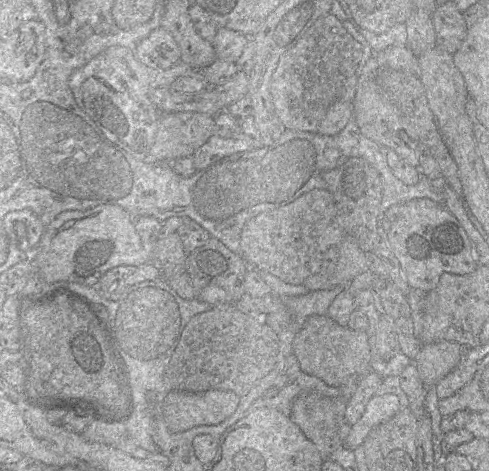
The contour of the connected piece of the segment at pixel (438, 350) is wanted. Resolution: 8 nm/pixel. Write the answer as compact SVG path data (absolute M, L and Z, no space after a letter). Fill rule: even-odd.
M440 341L423 345L415 361L420 377L426 386L436 386L459 364L464 346L452 341Z

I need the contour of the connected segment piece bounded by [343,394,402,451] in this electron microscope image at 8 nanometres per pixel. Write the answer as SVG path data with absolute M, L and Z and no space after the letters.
M394 394L373 396L361 418L351 426L343 444L353 451L363 444L372 429L395 416L401 409L399 398Z

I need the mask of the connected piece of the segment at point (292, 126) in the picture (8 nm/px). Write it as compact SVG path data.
M331 13L319 17L304 36L279 59L270 82L276 115L284 129L316 132L328 108L336 101L353 102L362 45Z

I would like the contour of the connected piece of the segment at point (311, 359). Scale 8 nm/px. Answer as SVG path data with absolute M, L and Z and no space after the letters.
M312 315L304 322L293 340L293 352L302 371L318 377L329 386L339 387L359 381L370 370L371 348L366 332L341 326L327 315Z

